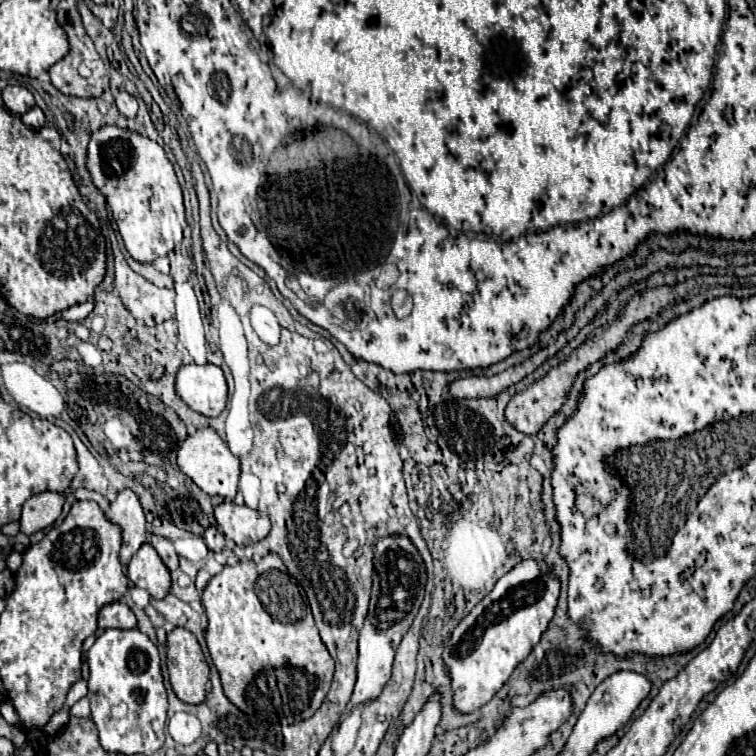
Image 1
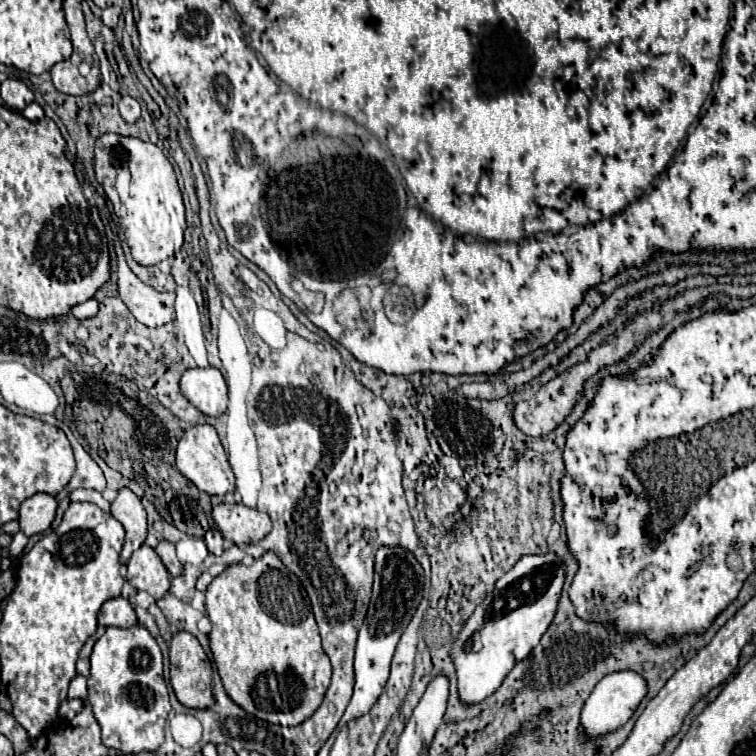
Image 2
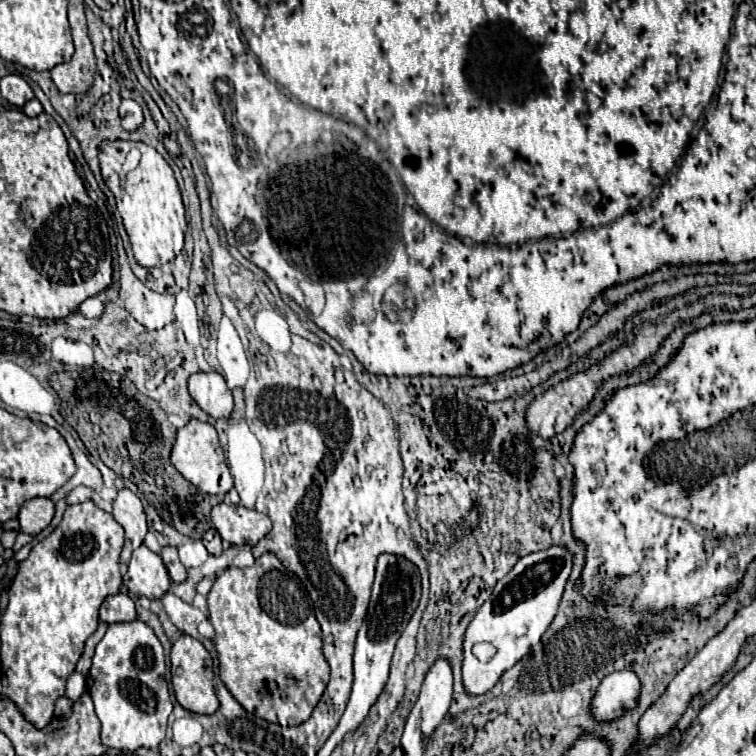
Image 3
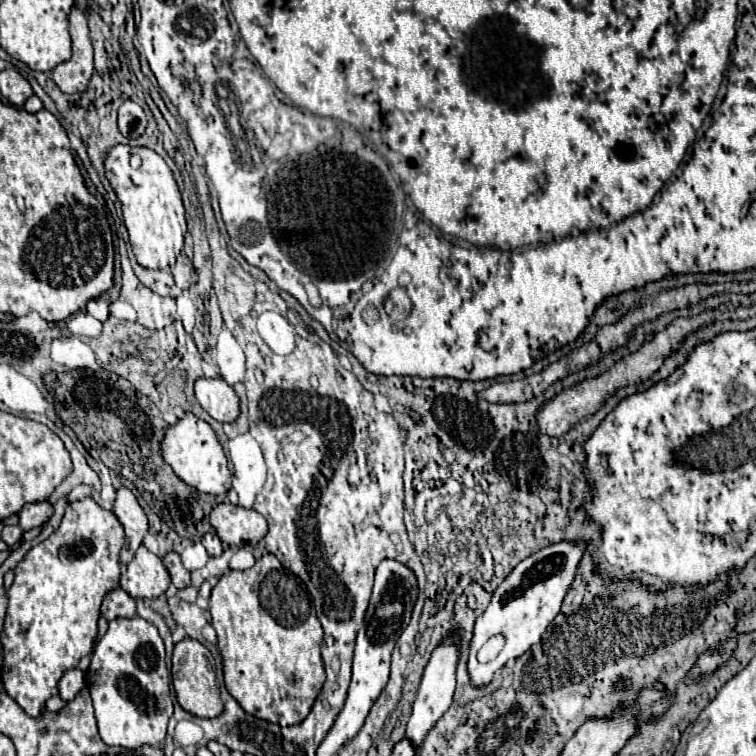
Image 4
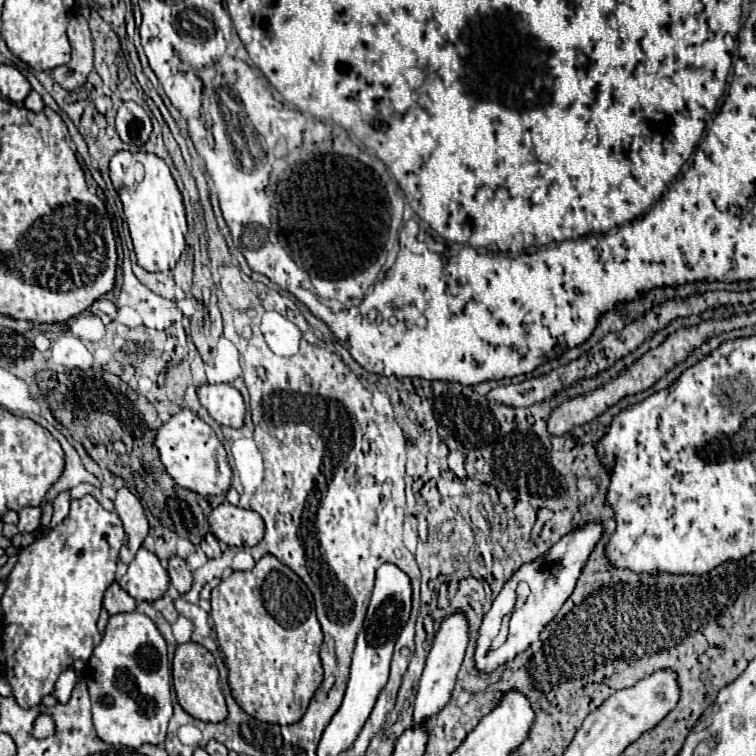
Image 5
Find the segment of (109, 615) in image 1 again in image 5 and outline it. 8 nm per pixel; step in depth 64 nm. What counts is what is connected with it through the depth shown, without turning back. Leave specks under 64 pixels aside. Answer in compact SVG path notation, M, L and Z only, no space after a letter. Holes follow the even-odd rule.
M114 582L104 594L104 608L108 610L108 614L134 612L136 610L136 602L134 602L132 596L128 596L126 590L120 588L118 582Z

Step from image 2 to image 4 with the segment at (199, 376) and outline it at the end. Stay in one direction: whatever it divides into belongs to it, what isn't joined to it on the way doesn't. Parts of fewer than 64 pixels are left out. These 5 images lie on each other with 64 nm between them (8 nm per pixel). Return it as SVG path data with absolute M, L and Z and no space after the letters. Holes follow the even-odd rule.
M198 378L194 384L200 406L218 422L236 422L240 416L240 398L224 380Z

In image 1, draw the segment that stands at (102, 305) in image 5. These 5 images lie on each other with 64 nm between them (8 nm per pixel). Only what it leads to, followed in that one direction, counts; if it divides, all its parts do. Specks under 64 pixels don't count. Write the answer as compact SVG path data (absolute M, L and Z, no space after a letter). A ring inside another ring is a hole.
M88 300L88 302L82 302L82 304L68 308L62 316L64 316L64 320L70 320L70 322L82 322L92 310L94 310L94 300Z

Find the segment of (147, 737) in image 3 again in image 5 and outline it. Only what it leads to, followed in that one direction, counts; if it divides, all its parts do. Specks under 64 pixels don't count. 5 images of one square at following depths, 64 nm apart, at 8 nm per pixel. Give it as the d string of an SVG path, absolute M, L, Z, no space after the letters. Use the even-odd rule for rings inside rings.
M128 612L110 616L102 642L88 660L86 682L92 700L94 728L104 742L130 748L164 744L172 718L168 648L156 624L146 614Z

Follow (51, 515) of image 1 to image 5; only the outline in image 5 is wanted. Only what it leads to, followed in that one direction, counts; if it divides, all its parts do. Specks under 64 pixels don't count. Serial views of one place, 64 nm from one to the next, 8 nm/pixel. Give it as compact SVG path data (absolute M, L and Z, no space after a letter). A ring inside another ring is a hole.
M26 506L20 510L18 530L20 532L34 532L40 526L40 506Z

